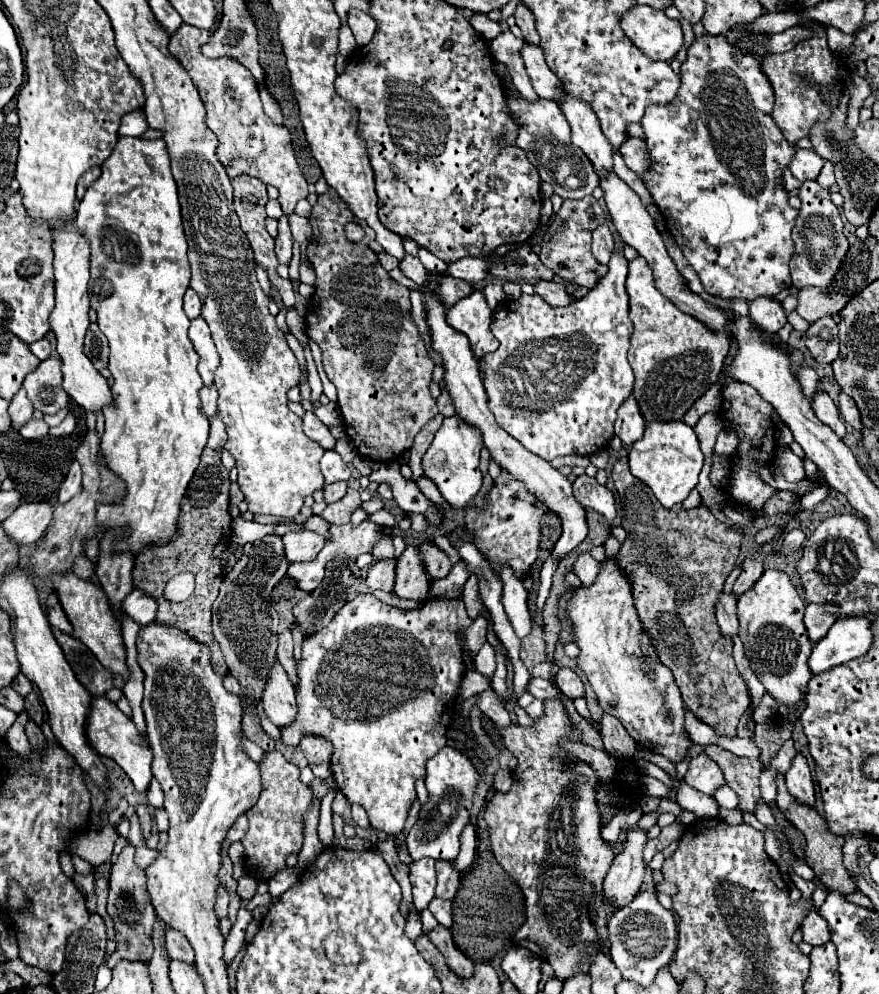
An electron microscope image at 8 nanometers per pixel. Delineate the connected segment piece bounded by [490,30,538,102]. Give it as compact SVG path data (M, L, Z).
M510 30L498 34L490 42L492 56L496 58L496 62L502 62L508 66L508 72L510 72L512 82L514 82L516 90L520 92L520 96L528 102L536 102L538 94L534 94L534 88L526 76L526 70L524 70L524 64L520 58L520 46L522 46L522 40L516 38Z

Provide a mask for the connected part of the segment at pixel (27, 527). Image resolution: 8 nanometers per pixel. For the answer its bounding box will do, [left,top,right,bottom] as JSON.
[2,502,52,544]

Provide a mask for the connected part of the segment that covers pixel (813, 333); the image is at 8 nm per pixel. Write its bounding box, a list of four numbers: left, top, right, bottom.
[806,314,840,364]

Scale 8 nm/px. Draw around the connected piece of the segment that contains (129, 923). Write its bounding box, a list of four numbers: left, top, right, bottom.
[108,846,156,970]

